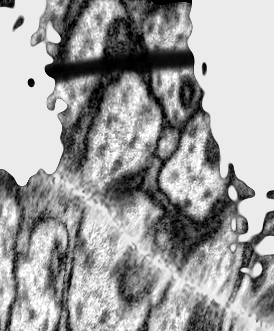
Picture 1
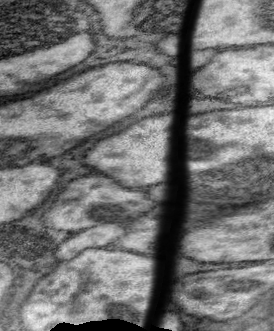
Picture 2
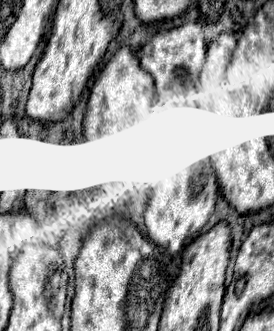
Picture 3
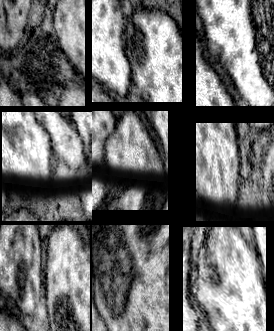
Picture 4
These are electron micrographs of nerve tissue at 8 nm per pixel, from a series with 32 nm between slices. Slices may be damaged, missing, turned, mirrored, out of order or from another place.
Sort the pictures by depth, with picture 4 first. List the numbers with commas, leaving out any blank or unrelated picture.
4, 2, 1, 3

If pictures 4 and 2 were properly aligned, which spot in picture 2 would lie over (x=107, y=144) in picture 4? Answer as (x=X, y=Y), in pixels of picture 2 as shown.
(x=123, y=185)

